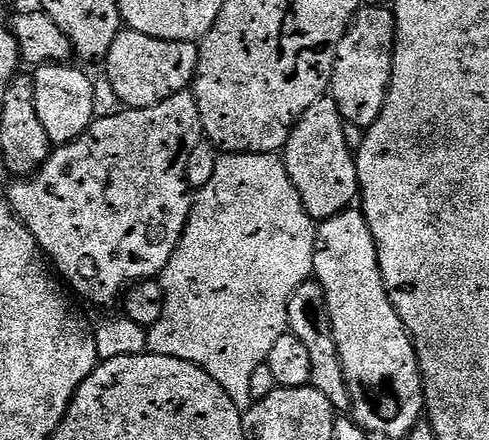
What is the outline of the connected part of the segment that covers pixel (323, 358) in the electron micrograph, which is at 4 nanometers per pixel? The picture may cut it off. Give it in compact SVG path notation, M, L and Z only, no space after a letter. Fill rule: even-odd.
M311 279L300 287L296 287L296 291L288 303L288 323L290 324L289 332L294 333L296 339L300 339L300 343L304 343L304 348L308 350L308 356L312 362L310 384L316 391L320 391L320 395L328 398L328 403L332 403L335 411L349 410L351 408L350 392L344 379L344 371L328 315L324 287L320 287L318 281Z

